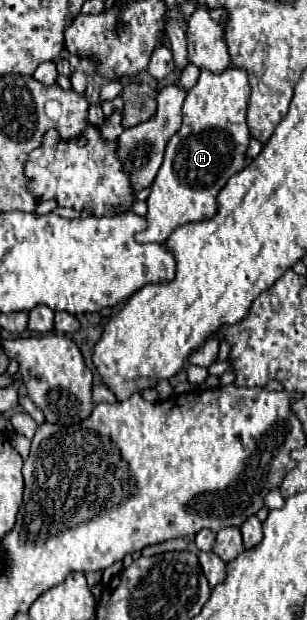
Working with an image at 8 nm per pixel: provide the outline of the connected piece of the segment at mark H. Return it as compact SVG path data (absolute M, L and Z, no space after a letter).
M225 69L223 73L215 75L209 71L201 71L201 77L197 85L187 93L185 105L183 105L183 125L181 129L171 137L167 143L163 165L151 185L151 195L147 199L147 229L137 233L135 239L141 243L165 243L169 235L185 225L185 223L197 223L211 219L217 211L217 195L227 183L227 179L235 173L239 173L245 167L245 151L249 145L249 129L247 129L247 101L249 101L249 81L247 73L243 69Z

